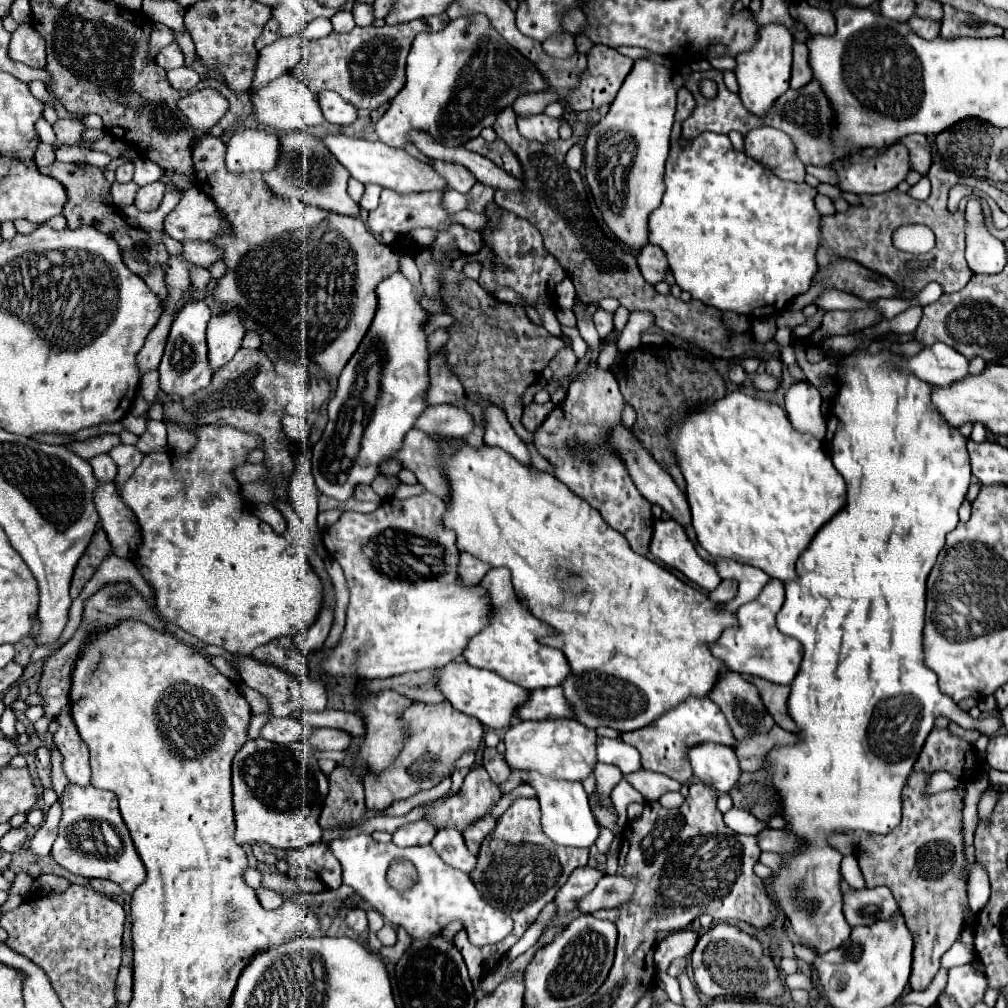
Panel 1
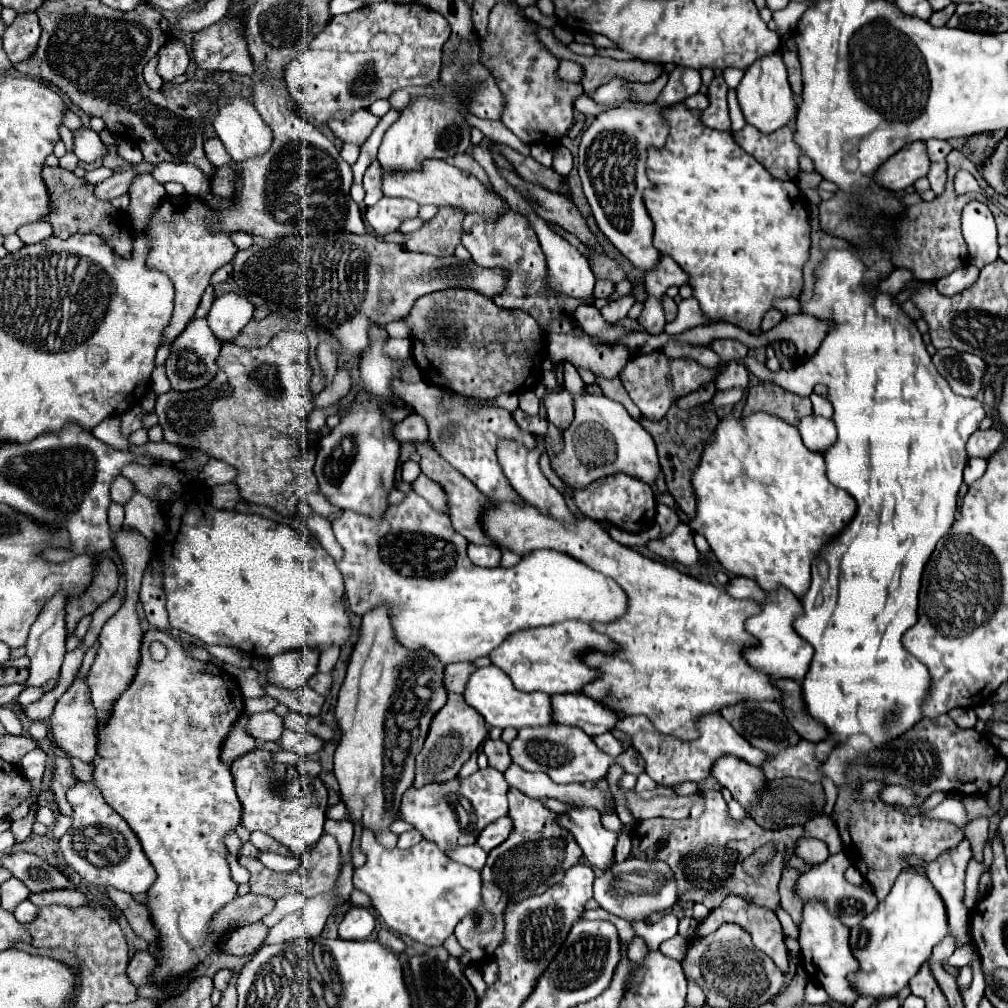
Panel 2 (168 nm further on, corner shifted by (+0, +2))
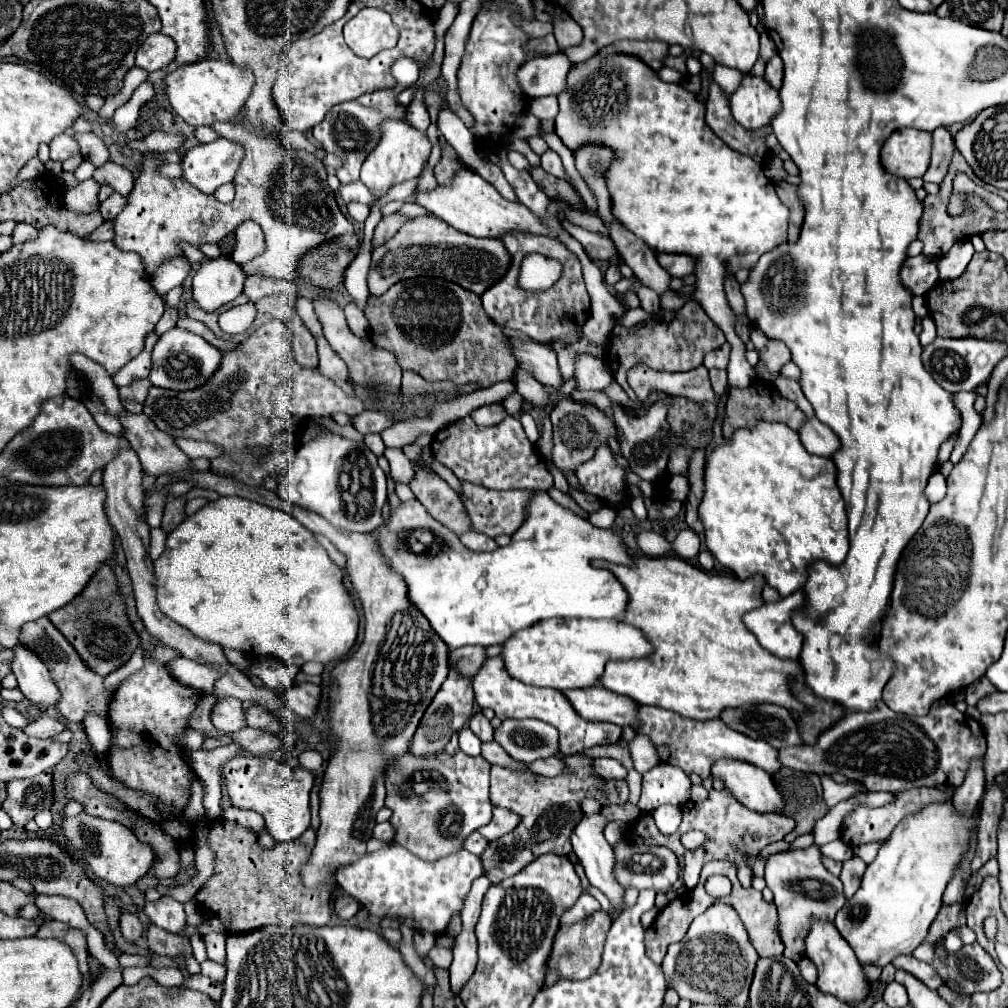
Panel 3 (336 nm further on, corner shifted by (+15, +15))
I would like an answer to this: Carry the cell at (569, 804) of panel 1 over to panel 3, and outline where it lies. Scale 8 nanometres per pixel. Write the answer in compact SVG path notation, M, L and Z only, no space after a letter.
M595 812L595 816L583 816L571 832L571 844L589 882L599 888L611 900L613 910L617 910L621 908L625 890L613 878L615 856L611 844L603 836L607 824L609 820L601 812Z

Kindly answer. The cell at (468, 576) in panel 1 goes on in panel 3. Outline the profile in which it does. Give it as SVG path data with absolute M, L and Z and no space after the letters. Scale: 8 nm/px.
M473 530L461 534L459 540L461 540L469 550L473 550L473 552L491 552L491 550L497 548L497 544L495 544L493 538L485 536L485 534L479 534L479 532L473 532Z

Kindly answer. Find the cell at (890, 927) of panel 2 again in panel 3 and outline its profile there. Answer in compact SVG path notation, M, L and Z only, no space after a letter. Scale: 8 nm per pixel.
M951 800L949 804L947 802L929 804L919 814L907 816L899 822L899 826L887 838L887 844L879 850L877 858L867 866L861 880L861 888L849 898L849 902L835 916L835 926L839 934L849 942L857 960L863 966L873 964L885 968L897 956L911 954L925 940L935 916L939 914L945 886L951 880L955 866L967 852L971 840L971 828L973 828L973 818L961 820L953 810Z

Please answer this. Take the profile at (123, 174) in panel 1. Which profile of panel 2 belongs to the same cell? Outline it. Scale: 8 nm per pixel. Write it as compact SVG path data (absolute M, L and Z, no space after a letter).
M116 171L110 179L98 183L94 187L94 195L102 201L112 201L124 193L128 193L128 185L132 183L132 177L136 171Z

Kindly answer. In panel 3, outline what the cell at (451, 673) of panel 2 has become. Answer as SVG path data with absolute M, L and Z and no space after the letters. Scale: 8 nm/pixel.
M465 646L449 652L449 666L461 676L473 676L481 668L485 658L487 656L483 646Z

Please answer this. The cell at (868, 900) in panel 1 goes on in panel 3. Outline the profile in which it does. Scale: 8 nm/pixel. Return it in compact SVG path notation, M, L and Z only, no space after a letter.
M809 846L803 850L789 850L769 856L765 864L765 882L775 896L785 956L797 962L803 958L803 934L809 930L809 918L823 918L833 922L837 910L845 906L841 880L823 866L821 850L817 846Z

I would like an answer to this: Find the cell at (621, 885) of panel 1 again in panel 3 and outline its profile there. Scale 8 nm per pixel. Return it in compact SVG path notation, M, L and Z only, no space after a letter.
M619 840L615 844L615 878L627 890L655 890L669 892L671 886L679 878L679 860L669 848L663 846L645 846L645 844L629 844L627 840Z

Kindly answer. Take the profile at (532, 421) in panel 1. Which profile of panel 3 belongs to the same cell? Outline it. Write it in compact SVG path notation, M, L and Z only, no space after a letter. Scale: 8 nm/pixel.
M485 404L485 406L479 406L477 410L471 412L471 418L477 420L477 424L481 426L493 426L493 424L499 424L501 420L505 420L509 414L507 410L503 408L503 404Z

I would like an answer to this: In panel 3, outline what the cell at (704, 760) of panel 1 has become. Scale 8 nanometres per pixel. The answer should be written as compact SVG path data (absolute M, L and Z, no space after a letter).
M717 760L713 764L715 778L719 778L729 794L743 806L755 812L779 812L783 798L777 792L773 778L763 768L743 760Z

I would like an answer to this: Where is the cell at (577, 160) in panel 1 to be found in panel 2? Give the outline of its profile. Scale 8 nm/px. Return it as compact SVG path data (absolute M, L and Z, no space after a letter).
M558 145L556 151L554 151L554 165L552 165L552 169L556 173L560 173L562 177L566 177L570 173L570 169L572 169L572 155L570 155L570 151L564 145Z

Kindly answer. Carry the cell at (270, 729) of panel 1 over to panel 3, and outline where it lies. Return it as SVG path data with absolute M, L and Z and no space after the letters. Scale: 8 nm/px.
M237 698L217 700L211 712L211 720L213 720L213 726L221 732L237 732L245 728L245 710L241 706L241 700Z

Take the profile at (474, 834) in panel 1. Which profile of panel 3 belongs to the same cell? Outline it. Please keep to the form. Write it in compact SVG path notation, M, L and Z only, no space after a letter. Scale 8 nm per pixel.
M495 808L493 810L493 820L487 826L481 826L479 832L481 836L485 836L487 840L497 840L503 834L511 832L515 826L519 824L519 816L505 810L505 808Z

